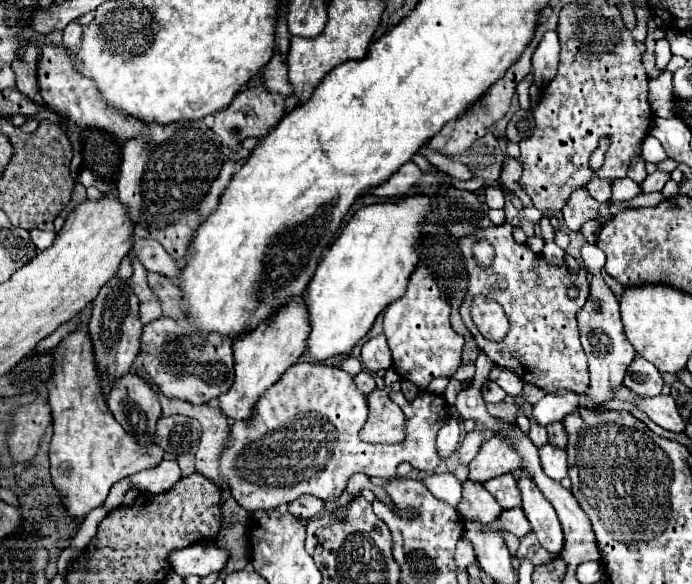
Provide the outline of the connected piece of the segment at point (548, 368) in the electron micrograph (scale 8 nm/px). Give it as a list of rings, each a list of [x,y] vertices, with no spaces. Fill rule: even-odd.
[[[504,222],[502,226],[492,226],[492,228],[486,228],[486,230],[478,230],[474,238],[462,238],[462,240],[460,240],[460,248],[462,248],[462,254],[464,254],[464,260],[466,260],[466,268],[468,268],[468,276],[470,276],[470,284],[468,284],[468,292],[466,292],[466,296],[464,296],[464,302],[462,302],[462,306],[460,306],[460,316],[462,316],[462,320],[464,320],[464,324],[466,324],[466,328],[470,330],[470,334],[474,336],[474,340],[476,340],[476,344],[480,346],[480,350],[482,350],[482,352],[486,352],[486,354],[490,356],[490,360],[492,360],[492,362],[494,362],[496,366],[504,366],[504,368],[510,368],[510,370],[512,370],[512,372],[516,372],[516,374],[518,374],[518,376],[520,376],[522,380],[526,380],[526,382],[530,382],[530,384],[534,384],[534,386],[538,386],[538,388],[542,388],[544,392],[556,392],[556,390],[572,390],[572,392],[586,392],[586,390],[588,390],[588,364],[586,364],[586,354],[584,354],[584,350],[582,350],[582,344],[580,344],[580,336],[578,336],[578,326],[576,326],[576,312],[578,312],[578,310],[580,310],[580,308],[584,306],[584,302],[586,302],[586,298],[588,298],[588,274],[586,274],[584,270],[580,270],[580,272],[576,274],[576,280],[574,280],[574,282],[570,282],[570,278],[572,278],[574,274],[570,274],[570,272],[566,270],[566,266],[552,266],[552,264],[548,264],[548,262],[544,260],[544,256],[542,256],[542,254],[534,254],[534,252],[532,252],[532,250],[528,248],[528,246],[524,246],[524,244],[516,244],[516,242],[514,242],[514,238],[512,238],[512,226],[510,226],[510,224],[506,224],[506,222]],[[474,238],[476,238],[476,240],[486,240],[486,242],[490,242],[490,244],[492,244],[492,248],[494,248],[494,258],[492,258],[492,264],[488,264],[488,266],[480,266],[480,264],[476,262],[476,258],[474,258],[474,252],[472,252],[472,246],[474,246]],[[568,286],[576,286],[576,290],[578,290],[578,296],[576,296],[576,298],[570,298],[570,296],[568,296]],[[480,294],[482,294],[482,296],[486,296],[486,298],[490,298],[490,300],[494,300],[494,302],[498,302],[498,304],[502,304],[502,308],[504,308],[504,314],[508,316],[508,322],[510,322],[510,330],[508,330],[508,334],[506,334],[506,336],[504,336],[504,338],[502,338],[500,342],[492,342],[492,340],[488,340],[488,338],[484,338],[484,336],[480,334],[480,330],[478,330],[478,328],[474,326],[474,322],[472,322],[472,316],[470,316],[470,306],[472,306],[472,300],[474,300],[476,296],[480,296]]]

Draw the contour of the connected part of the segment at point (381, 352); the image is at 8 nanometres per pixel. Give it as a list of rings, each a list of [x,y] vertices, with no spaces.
[[[378,334],[364,342],[362,346],[362,364],[370,372],[378,372],[380,368],[390,368],[392,358],[390,358],[390,348],[386,342],[384,334]]]

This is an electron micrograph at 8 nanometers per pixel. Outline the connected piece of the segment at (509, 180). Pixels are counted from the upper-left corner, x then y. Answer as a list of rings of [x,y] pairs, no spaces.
[[[506,156],[506,158],[504,158],[504,164],[502,164],[500,182],[502,182],[504,188],[508,188],[512,194],[516,194],[526,208],[530,208],[530,206],[532,206],[532,200],[530,200],[530,198],[520,190],[520,186],[518,186],[518,180],[520,180],[520,176],[522,176],[522,170],[524,170],[524,166],[522,166],[516,158]]]

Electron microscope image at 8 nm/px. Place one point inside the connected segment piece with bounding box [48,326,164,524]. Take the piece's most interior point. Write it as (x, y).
(89, 453)

